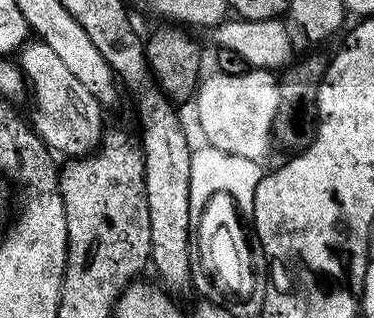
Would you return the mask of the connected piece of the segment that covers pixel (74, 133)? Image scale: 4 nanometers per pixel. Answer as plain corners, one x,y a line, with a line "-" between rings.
41,40
28,41
18,51
17,57
17,66
29,87
29,94
31,90
35,97
33,129
39,139
47,145
48,150
59,156
92,153
105,134
105,110
93,96
93,92
89,92
89,88
85,88
85,84
81,84
81,80
77,80
77,76
73,76
69,67
53,53
53,48
49,48
49,44

